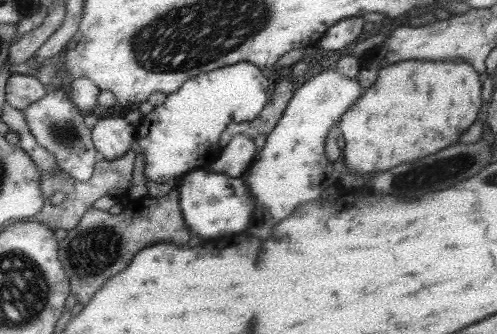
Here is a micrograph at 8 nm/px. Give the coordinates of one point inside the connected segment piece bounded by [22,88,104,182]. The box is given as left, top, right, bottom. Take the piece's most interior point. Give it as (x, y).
(56, 123)

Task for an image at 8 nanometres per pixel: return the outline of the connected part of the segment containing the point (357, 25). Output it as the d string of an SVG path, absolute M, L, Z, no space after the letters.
M345 18L331 26L318 40L316 46L333 53L343 53L357 41L361 34L363 18Z

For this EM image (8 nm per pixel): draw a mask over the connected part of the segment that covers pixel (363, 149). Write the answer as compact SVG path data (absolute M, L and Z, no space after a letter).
M462 59L453 61L411 60L399 61L380 68L373 86L365 89L356 104L347 109L339 122L341 136L345 142L342 149L343 162L355 176L372 176L374 173L393 169L395 166L425 158L429 154L439 152L441 148L459 140L459 136L475 122L477 112L481 108L481 84L477 71L473 72L470 63Z

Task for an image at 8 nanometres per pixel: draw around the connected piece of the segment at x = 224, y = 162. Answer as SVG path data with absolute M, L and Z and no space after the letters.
M234 134L230 141L221 148L219 156L209 164L209 170L240 177L248 170L255 156L255 145L246 134Z

